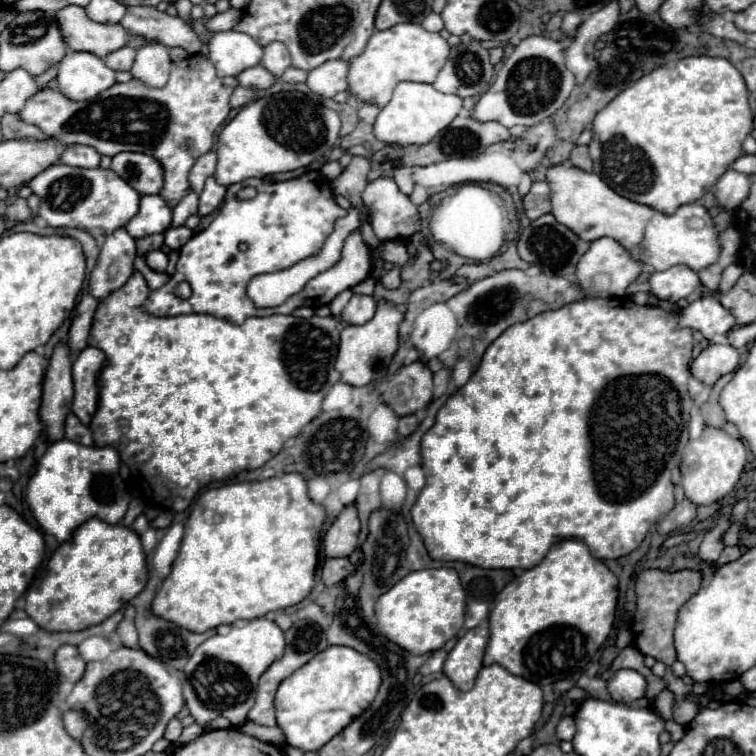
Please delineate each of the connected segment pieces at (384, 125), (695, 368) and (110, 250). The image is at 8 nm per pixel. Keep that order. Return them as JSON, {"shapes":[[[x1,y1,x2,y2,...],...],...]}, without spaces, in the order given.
{"shapes":[[[402,81,396,85,390,103,382,107,380,115,376,117,372,133,376,135,376,139,392,145,420,145,432,141,438,135,438,131,448,127,460,111,462,111,462,99,458,95,440,93,428,83]],[[710,343,692,361,690,369,698,381,702,381,706,385,714,385,722,375,734,371,738,367,738,361,740,361,740,351,734,349,732,345]],[[118,227,118,231,106,235,96,265,90,273,92,295,96,299,102,299,114,289,120,289,134,271,134,257,136,239,130,237,124,227]]]}

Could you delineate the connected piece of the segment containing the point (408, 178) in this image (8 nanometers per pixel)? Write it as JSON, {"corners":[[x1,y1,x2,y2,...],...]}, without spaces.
{"corners":[[398,169,398,171,394,173,394,181,398,183,398,187,400,187,406,195,412,193,414,183,412,183,412,171,410,171,410,169]]}

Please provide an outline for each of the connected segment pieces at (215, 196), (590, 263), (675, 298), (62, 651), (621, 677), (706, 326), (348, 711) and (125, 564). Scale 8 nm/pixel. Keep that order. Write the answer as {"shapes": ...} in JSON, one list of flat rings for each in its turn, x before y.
{"shapes":[[[208,177,206,185,204,185,202,193,200,193,198,215,204,217,204,215,210,215,214,209,218,209,220,203,224,201,224,195,226,195,226,187,222,187,214,177]],[[596,239,590,247,590,251,578,261,576,267,576,281,582,285,586,297,620,297,624,295,626,287,636,281,636,277,642,273,644,265,634,259,622,243,616,239]],[[670,267,660,273,652,273,650,277,650,291,664,301,678,303,680,299,690,297,698,287,700,279,696,271,690,271,690,267]],[[62,645,56,651,56,669,70,683,76,683,78,679,82,679,84,671,86,671,86,661,80,657,80,653,74,645]],[[618,669,606,681,606,689,614,703,632,703,644,697,646,679,634,669]],[[698,297,678,315,678,327,690,327,700,331,706,339,718,333,728,333,736,325,730,309,726,309,716,297]],[[330,645,286,677,276,693,276,721,288,743,300,751,318,751,374,701,382,673,378,663,352,647]],[[88,519,80,527,74,529,72,539,62,543,48,561,48,575,42,583,30,591,26,591,24,611,46,631,82,631,86,627,98,625,116,613,122,605,126,605,132,597,136,597,148,581,146,555,142,551,140,537,134,529,124,525,110,525,100,519]]]}

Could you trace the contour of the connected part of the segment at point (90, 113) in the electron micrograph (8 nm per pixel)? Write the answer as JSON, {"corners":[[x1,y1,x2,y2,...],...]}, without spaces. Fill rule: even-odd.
{"corners":[[198,53,186,57,184,61,172,63,170,79,164,87,146,87,142,81,132,79,128,83,116,83,96,99,88,99,88,101,72,101,66,95,62,95,58,89,44,87,26,101,26,107,20,111,20,115,22,119,26,119,26,123,38,125,46,135,56,137,66,145,88,145,94,147,100,155,108,155,108,157,114,157,116,153,122,151,152,155,154,159,158,159,158,163,162,163,162,171,166,175,160,195,166,199,170,207,174,207,180,201,180,197,190,189,188,173,192,165,200,155,212,149,218,127,228,119,230,113,228,99,236,87,238,87,236,77,218,77,210,59]]}

